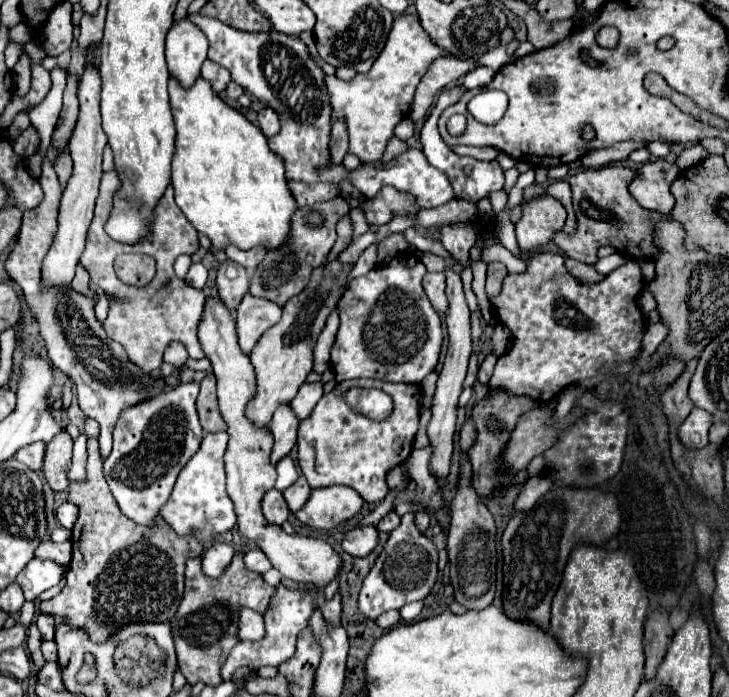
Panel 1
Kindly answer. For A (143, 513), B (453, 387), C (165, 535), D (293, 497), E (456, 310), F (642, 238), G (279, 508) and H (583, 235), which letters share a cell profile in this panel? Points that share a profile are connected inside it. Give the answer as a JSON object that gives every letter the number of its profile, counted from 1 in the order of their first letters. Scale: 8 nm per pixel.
{"A":1,"B":2,"C":3,"D":4,"E":2,"F":5,"G":6,"H":5}

